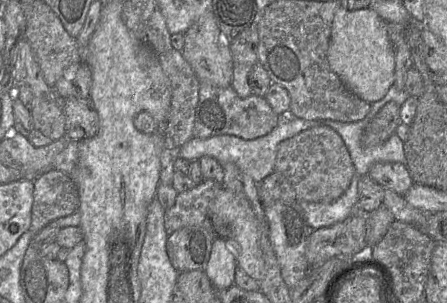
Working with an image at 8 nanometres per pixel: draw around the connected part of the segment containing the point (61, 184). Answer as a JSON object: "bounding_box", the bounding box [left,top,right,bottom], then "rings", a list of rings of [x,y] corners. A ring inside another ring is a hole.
{"bounding_box":[26,170,78,236],"rings":[[[48,170],[33,179],[31,225],[26,232],[35,236],[50,222],[78,211],[77,187],[64,172]]]}

